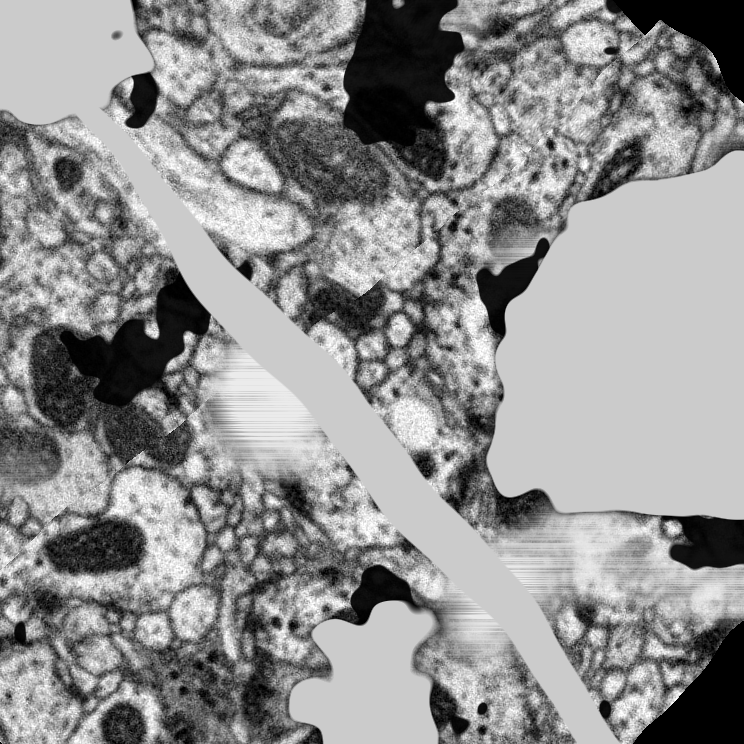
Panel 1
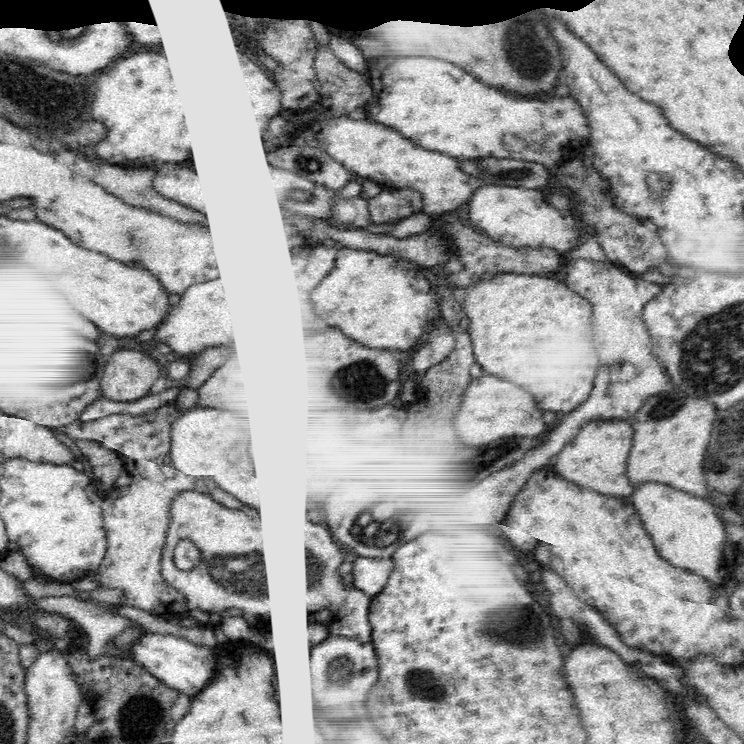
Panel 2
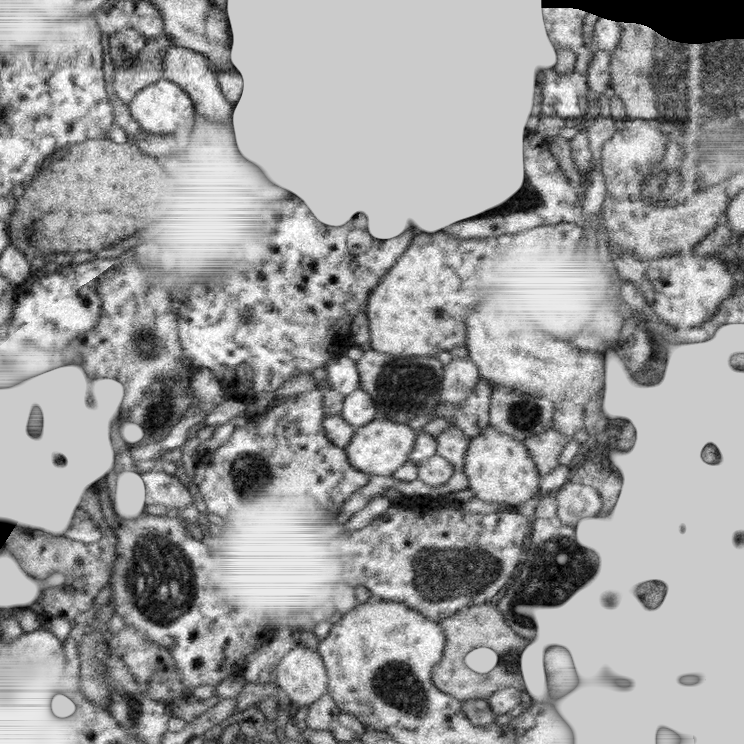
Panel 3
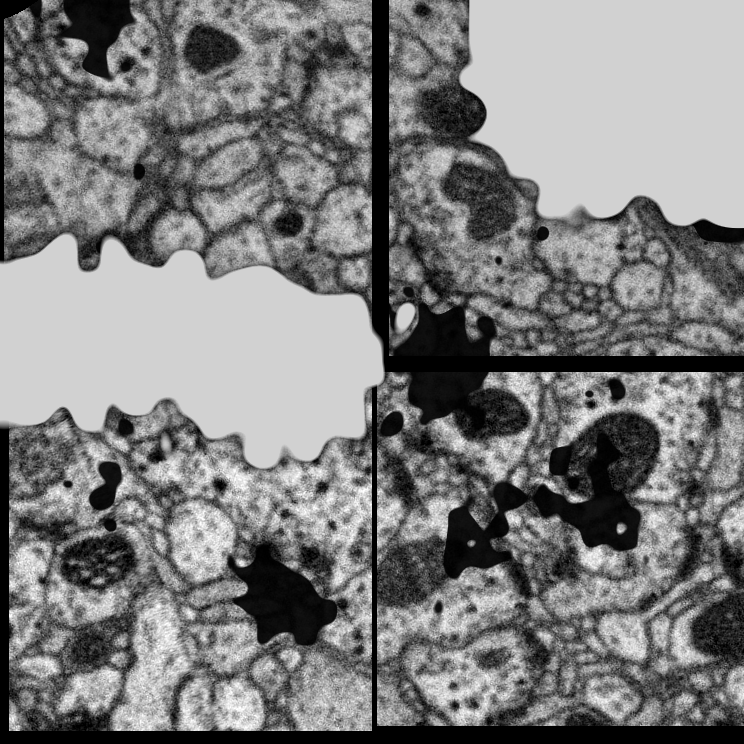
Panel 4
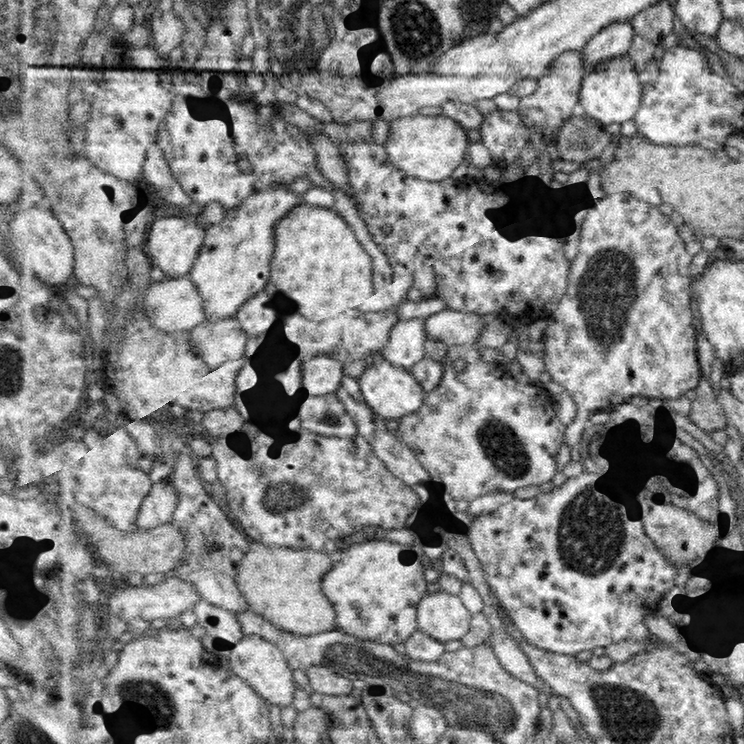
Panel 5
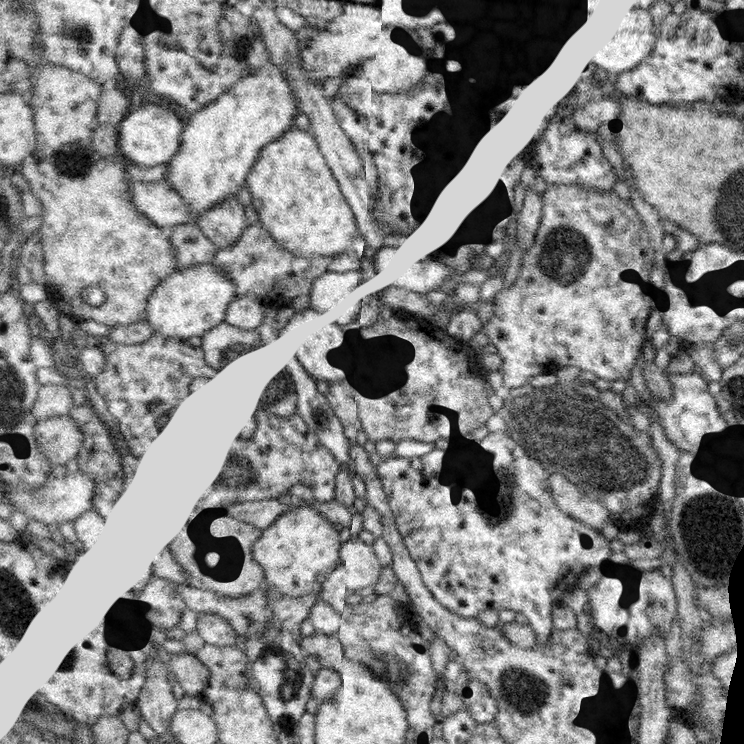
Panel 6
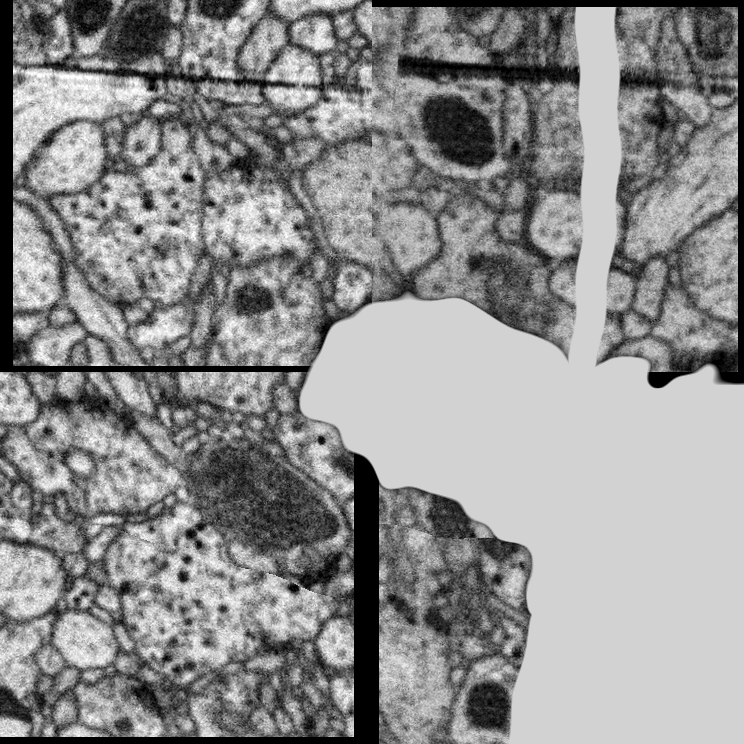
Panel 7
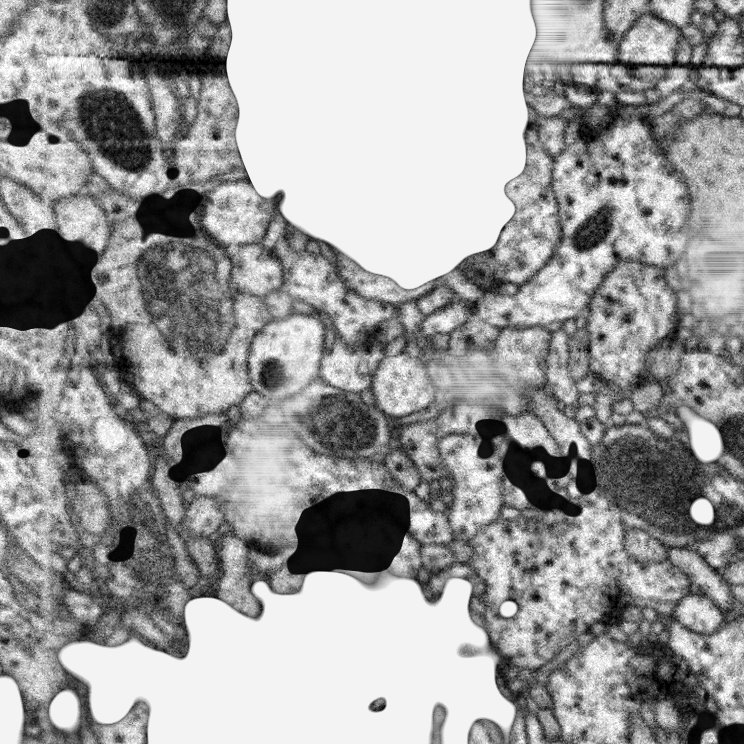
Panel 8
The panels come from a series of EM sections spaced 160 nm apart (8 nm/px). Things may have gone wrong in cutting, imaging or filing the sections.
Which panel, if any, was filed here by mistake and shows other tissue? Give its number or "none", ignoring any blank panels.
2

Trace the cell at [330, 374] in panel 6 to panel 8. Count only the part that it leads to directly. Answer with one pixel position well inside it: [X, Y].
[402, 386]

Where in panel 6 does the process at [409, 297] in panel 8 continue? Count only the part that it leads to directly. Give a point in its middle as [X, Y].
[297, 197]

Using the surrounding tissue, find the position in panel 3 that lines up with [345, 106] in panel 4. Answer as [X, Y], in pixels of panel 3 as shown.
[589, 506]

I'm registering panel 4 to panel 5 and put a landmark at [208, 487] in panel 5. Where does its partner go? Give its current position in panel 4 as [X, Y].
[418, 136]

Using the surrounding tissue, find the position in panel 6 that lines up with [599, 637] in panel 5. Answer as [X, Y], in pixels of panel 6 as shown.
[497, 600]

